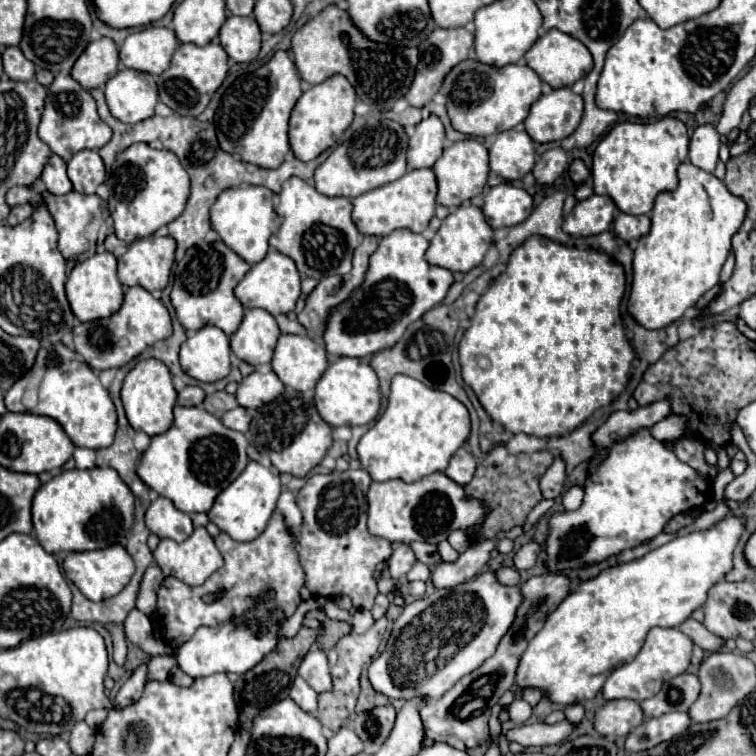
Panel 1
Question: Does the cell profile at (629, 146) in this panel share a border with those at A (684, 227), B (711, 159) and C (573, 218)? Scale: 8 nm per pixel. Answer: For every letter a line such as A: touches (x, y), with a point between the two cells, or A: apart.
A: touches (669, 191)
B: touches (688, 145)
C: touches (611, 199)

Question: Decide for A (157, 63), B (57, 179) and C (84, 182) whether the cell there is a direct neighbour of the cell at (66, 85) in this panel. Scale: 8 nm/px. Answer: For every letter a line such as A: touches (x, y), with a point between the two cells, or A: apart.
A: apart
B: touches (60, 157)
C: touches (82, 149)

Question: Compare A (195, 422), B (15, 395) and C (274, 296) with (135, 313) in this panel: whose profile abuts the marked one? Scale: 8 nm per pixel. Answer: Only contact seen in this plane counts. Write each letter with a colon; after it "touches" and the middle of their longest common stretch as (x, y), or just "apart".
A: apart
B: touches (91, 367)
C: apart

